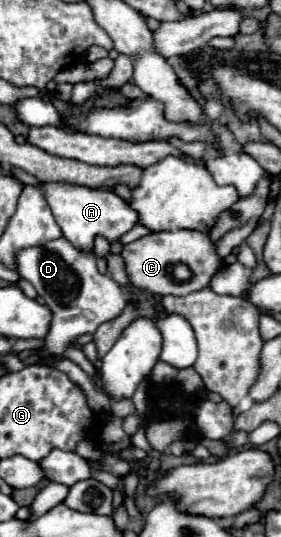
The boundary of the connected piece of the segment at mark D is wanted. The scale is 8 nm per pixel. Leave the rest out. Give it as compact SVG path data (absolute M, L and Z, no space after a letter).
M64 239L50 241L42 247L24 249L16 261L20 277L36 287L38 295L54 313L50 331L44 337L46 345L38 351L38 355L62 355L76 337L84 333L94 333L102 323L116 319L124 311L124 305L128 305L128 299L122 293L120 285L98 271L96 255L80 253L80 249L68 245L68 241Z

